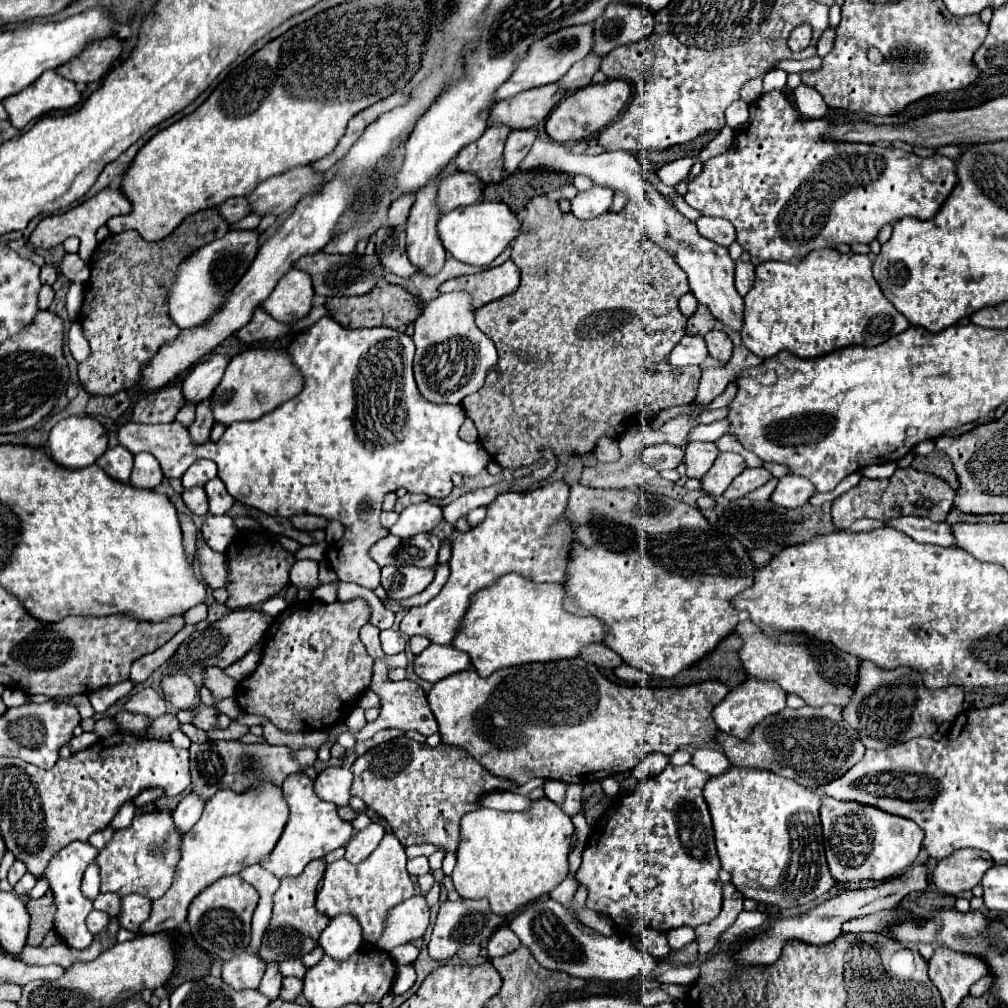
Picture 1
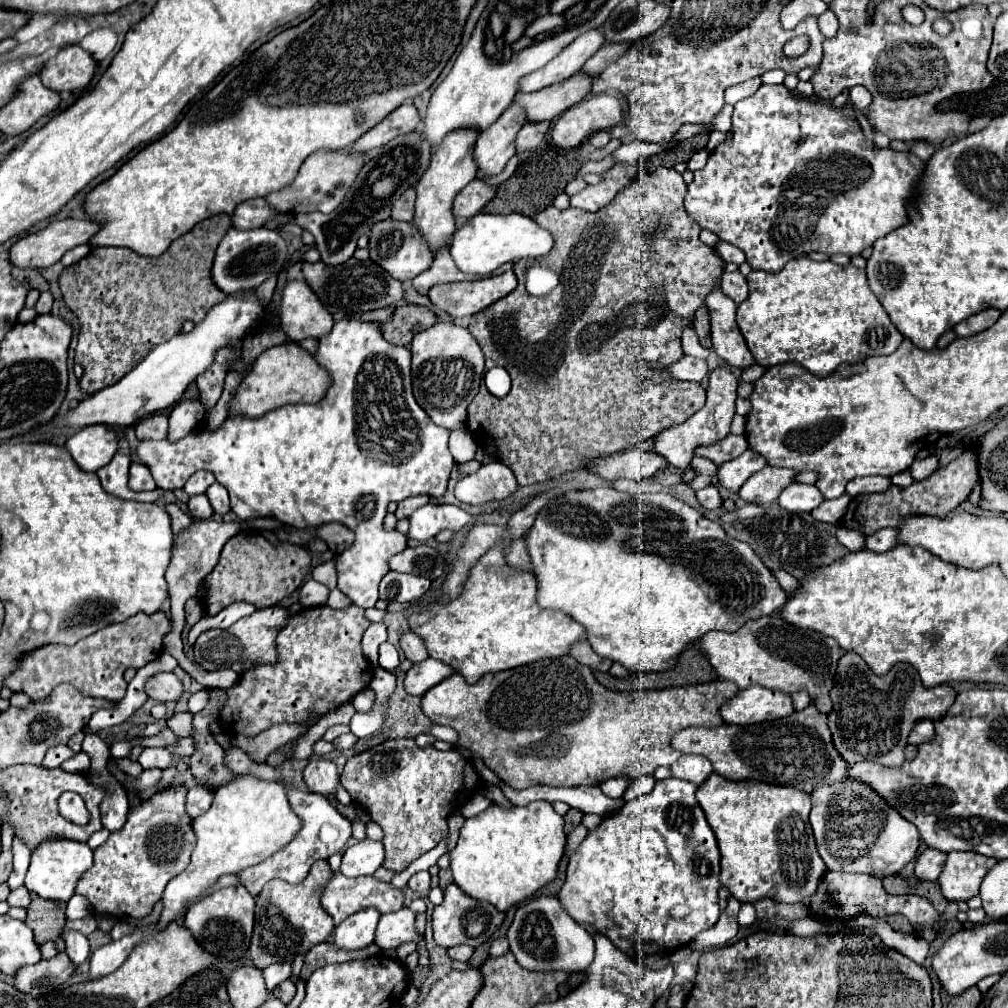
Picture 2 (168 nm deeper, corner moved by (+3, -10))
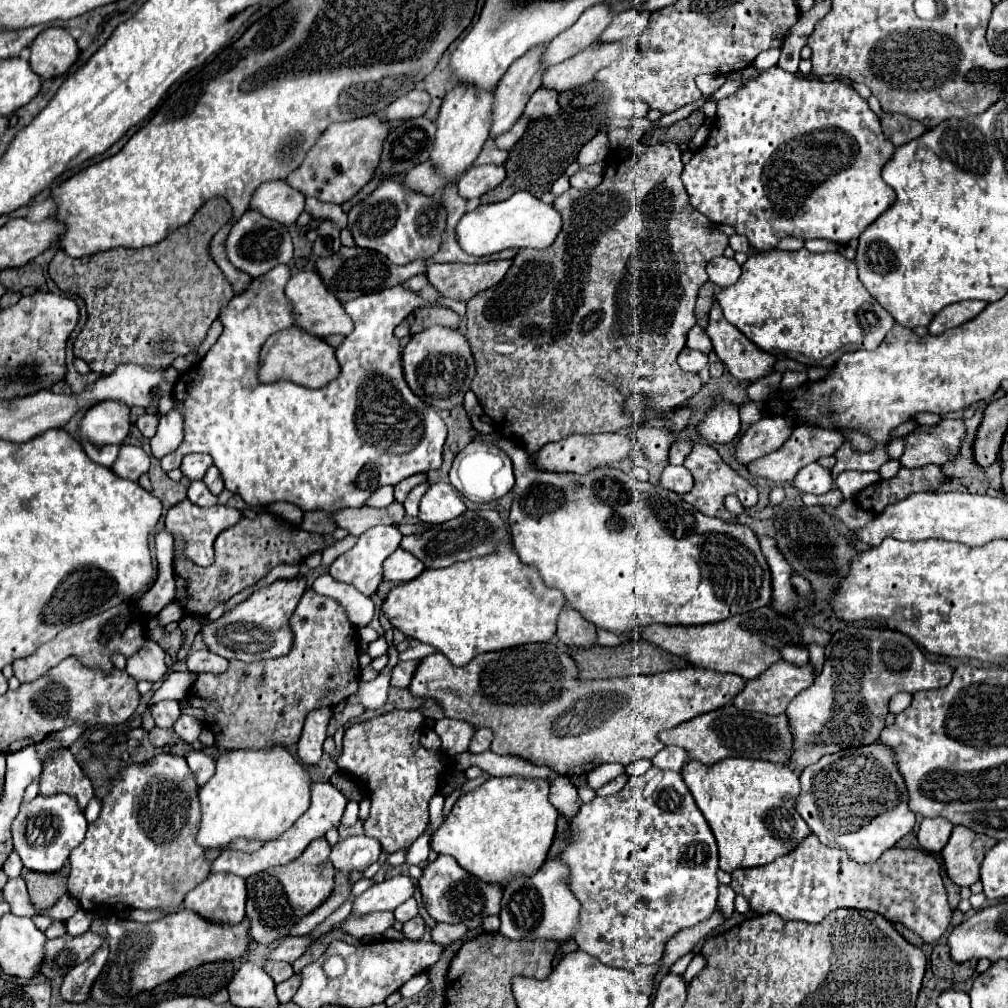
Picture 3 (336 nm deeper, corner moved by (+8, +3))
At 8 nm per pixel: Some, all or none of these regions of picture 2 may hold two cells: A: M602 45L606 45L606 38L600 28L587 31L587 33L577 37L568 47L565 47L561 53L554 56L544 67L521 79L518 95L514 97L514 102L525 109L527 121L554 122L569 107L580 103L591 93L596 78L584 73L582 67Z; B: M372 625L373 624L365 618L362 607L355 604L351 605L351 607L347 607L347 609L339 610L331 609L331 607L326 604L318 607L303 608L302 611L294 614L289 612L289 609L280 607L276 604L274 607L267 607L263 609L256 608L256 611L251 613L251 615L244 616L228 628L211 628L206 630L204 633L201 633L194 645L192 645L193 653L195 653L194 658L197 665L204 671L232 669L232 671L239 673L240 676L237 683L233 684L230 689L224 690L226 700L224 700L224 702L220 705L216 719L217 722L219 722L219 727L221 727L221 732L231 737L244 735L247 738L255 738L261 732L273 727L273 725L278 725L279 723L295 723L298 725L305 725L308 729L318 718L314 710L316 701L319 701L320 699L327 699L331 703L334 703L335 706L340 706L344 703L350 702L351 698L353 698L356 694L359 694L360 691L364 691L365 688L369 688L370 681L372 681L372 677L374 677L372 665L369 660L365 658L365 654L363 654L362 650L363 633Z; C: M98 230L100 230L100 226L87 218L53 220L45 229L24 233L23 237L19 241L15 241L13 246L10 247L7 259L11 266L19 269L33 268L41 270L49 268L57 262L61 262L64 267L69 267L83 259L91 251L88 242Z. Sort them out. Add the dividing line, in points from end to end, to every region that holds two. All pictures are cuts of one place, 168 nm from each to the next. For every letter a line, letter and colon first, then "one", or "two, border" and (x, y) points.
A: two, border (581, 70), (574, 72), (565, 80), (549, 84), (537, 90), (518, 92)
B: two, border (291, 613), (286, 624), (276, 635), (277, 661), (271, 664), (254, 665), (240, 676)
C: two, border (87, 244), (83, 243), (73, 246), (60, 261)

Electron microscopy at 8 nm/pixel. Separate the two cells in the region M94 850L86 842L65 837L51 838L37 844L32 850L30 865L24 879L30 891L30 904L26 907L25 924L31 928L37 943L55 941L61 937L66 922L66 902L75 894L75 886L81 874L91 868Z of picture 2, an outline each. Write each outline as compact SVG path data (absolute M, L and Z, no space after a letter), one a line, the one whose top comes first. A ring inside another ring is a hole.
M65 837L47 839L32 850L24 886L41 897L66 903L75 894L78 879L83 872L91 868L93 860L94 850L91 850L86 842Z
M30 892L25 924L31 928L37 943L55 941L61 937L66 922L66 903L53 901Z

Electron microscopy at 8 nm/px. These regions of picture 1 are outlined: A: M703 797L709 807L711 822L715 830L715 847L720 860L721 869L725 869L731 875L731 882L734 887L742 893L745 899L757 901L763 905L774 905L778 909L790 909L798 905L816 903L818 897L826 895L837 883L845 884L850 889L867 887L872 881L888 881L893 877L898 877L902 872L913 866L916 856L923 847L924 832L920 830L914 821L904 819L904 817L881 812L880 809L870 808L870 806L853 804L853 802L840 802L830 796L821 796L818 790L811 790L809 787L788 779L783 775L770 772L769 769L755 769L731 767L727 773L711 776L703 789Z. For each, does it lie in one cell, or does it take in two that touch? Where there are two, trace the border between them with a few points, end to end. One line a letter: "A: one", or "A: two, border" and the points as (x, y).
A: two, border (821, 796), (819, 817), (822, 827), (825, 861), (831, 876), (837, 882)

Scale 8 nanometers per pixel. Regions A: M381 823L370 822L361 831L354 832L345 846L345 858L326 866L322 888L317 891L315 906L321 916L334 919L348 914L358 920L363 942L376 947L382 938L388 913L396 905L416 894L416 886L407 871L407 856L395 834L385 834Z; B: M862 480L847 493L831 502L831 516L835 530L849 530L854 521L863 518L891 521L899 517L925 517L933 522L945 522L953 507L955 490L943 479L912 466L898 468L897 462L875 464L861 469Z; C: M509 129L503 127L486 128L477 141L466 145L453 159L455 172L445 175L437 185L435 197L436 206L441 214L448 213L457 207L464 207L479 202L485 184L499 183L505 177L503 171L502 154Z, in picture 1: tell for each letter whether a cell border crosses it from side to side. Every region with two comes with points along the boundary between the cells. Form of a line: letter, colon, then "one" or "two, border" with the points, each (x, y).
A: two, border (384, 833), (376, 848), (364, 860), (355, 863), (345, 859)
B: two, border (897, 467), (890, 476), (885, 478), (863, 476)
C: two, border (455, 170), (470, 172), (484, 184)

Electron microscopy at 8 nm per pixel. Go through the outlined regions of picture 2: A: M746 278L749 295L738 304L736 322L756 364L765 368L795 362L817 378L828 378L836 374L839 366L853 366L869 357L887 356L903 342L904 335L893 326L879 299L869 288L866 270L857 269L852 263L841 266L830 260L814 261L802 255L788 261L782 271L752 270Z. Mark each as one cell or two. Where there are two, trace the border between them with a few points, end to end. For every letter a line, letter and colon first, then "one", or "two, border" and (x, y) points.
A: one

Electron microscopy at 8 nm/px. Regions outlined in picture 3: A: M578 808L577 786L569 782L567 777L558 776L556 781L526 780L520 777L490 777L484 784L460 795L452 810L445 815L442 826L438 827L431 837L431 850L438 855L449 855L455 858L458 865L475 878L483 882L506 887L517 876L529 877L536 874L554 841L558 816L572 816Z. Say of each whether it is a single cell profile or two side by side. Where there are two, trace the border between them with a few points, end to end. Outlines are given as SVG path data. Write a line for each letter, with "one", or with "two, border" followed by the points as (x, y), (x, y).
A: two, border (550, 783), (548, 799), (560, 813)

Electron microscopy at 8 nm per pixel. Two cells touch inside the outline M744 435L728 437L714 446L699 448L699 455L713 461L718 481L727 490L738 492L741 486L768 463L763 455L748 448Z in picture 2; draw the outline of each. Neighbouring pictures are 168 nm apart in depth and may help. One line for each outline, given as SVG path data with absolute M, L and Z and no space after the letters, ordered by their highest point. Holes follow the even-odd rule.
M744 434L722 439L721 442L717 442L714 446L701 447L698 453L704 458L713 461L713 464L718 467L728 460L739 457L748 447L749 444Z
M751 449L717 467L718 481L727 490L738 492L741 486L767 465L763 455Z

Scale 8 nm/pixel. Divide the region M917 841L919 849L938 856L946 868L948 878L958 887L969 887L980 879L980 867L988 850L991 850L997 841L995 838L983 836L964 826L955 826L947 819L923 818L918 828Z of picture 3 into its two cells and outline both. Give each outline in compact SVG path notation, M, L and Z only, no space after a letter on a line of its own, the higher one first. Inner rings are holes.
M923 818L917 833L918 848L938 856L950 839L952 830L953 824L945 818Z
M955 826L938 858L954 884L969 887L979 881L982 861L995 844L995 838L983 836L964 826Z

